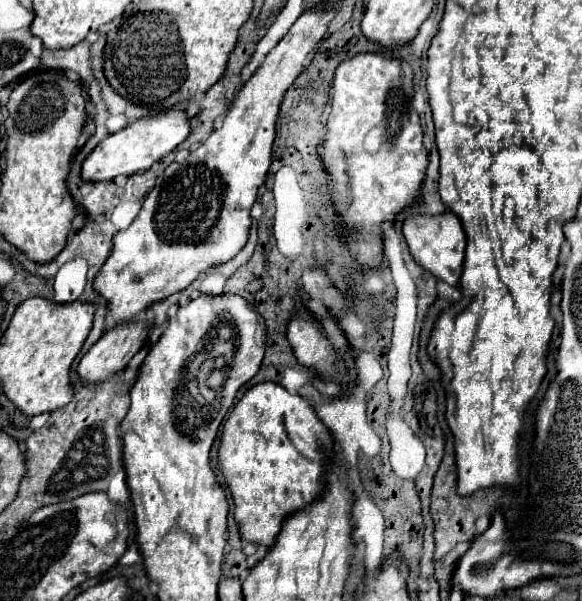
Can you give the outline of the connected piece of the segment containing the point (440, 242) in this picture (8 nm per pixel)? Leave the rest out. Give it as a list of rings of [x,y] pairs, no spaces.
[[[450,211],[436,215],[436,217],[414,215],[414,217],[406,219],[402,231],[404,231],[404,237],[410,247],[412,257],[424,269],[428,269],[434,277],[438,277],[458,289],[460,275],[462,275],[462,263],[464,263],[464,249],[466,249],[466,235],[464,235],[460,219]]]

